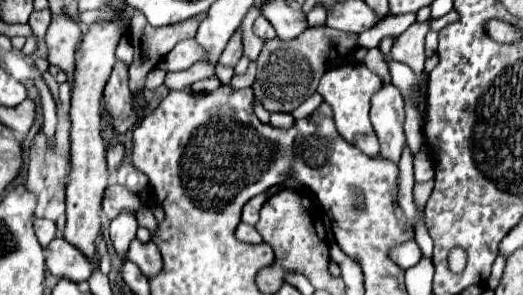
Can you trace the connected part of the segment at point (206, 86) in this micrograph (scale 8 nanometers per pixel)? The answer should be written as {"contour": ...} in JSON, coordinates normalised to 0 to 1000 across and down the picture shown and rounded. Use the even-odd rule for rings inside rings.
{"contour":[[[409,251],[409,258],[402,258],[402,264],[390,264],[390,271],[371,278],[367,292],[375,292],[375,312],[405,312],[405,305],[413,305],[421,285],[424,285],[424,278],[421,278],[417,258]]]}

